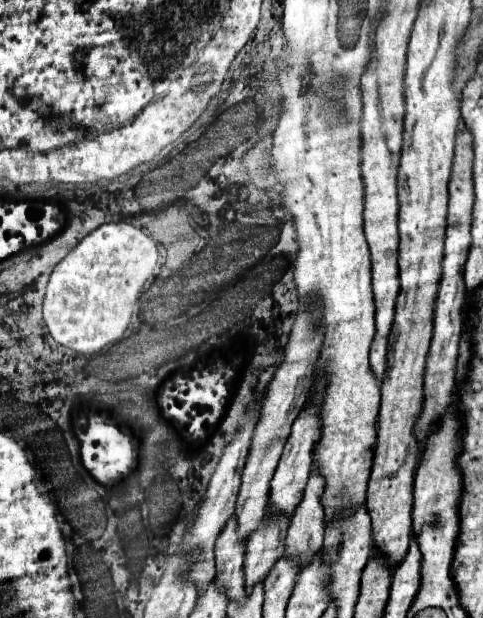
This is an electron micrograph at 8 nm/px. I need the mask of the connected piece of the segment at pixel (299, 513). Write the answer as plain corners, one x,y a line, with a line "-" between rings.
313,468
303,492
303,498
291,516
291,526
287,532
287,554
303,566
313,552
323,546
325,530
325,510
321,496
325,490
325,478
321,478
319,468

